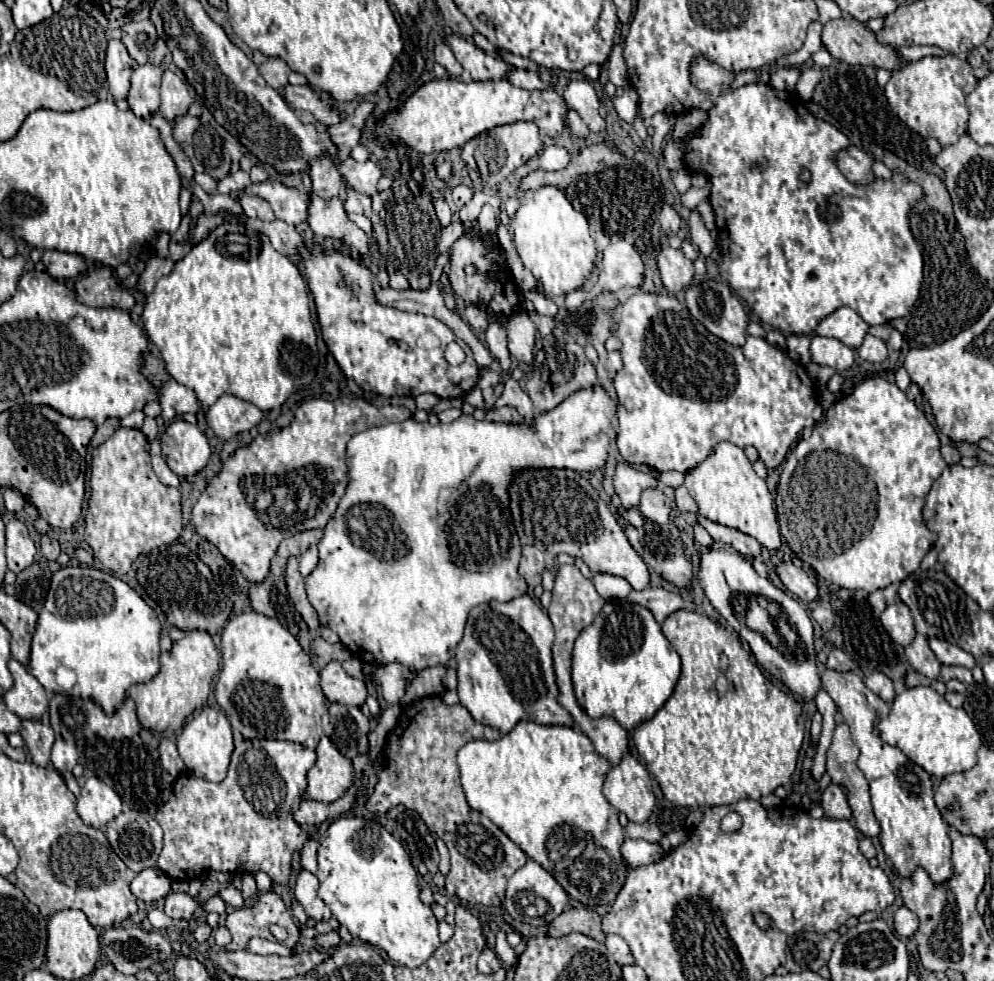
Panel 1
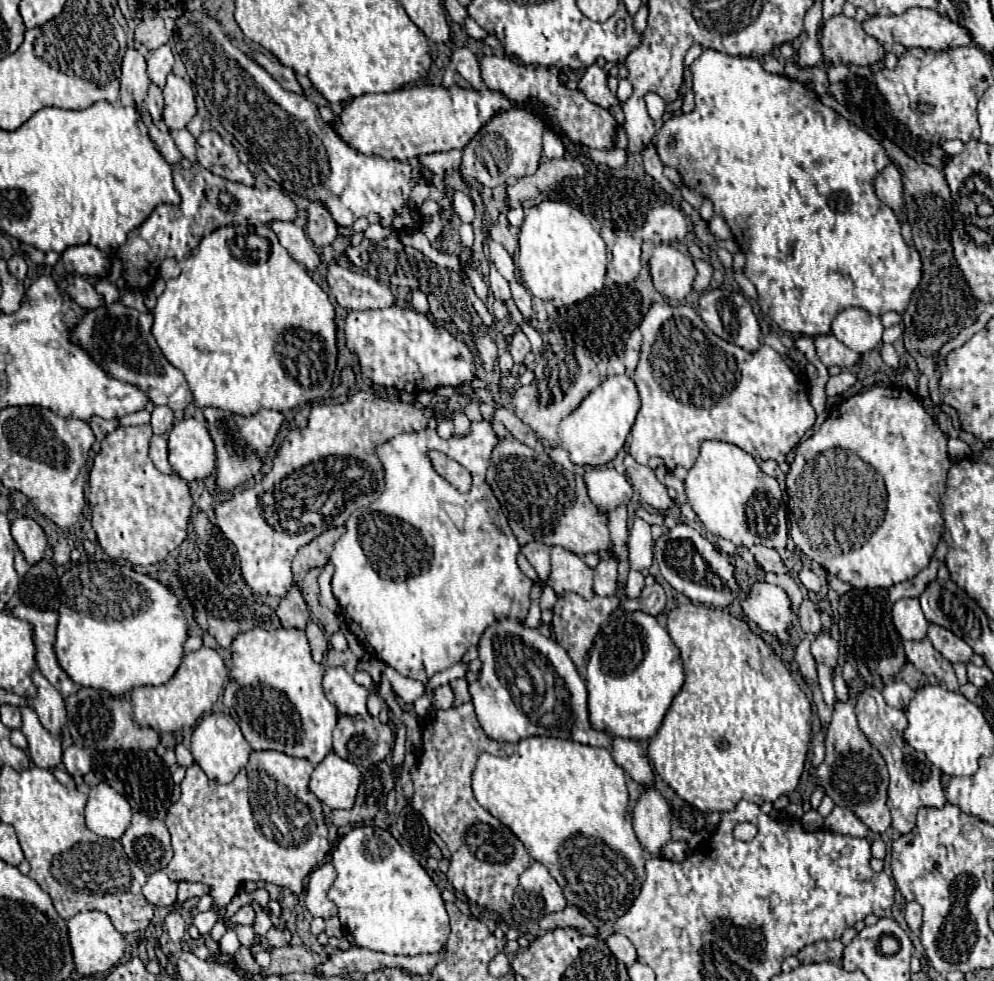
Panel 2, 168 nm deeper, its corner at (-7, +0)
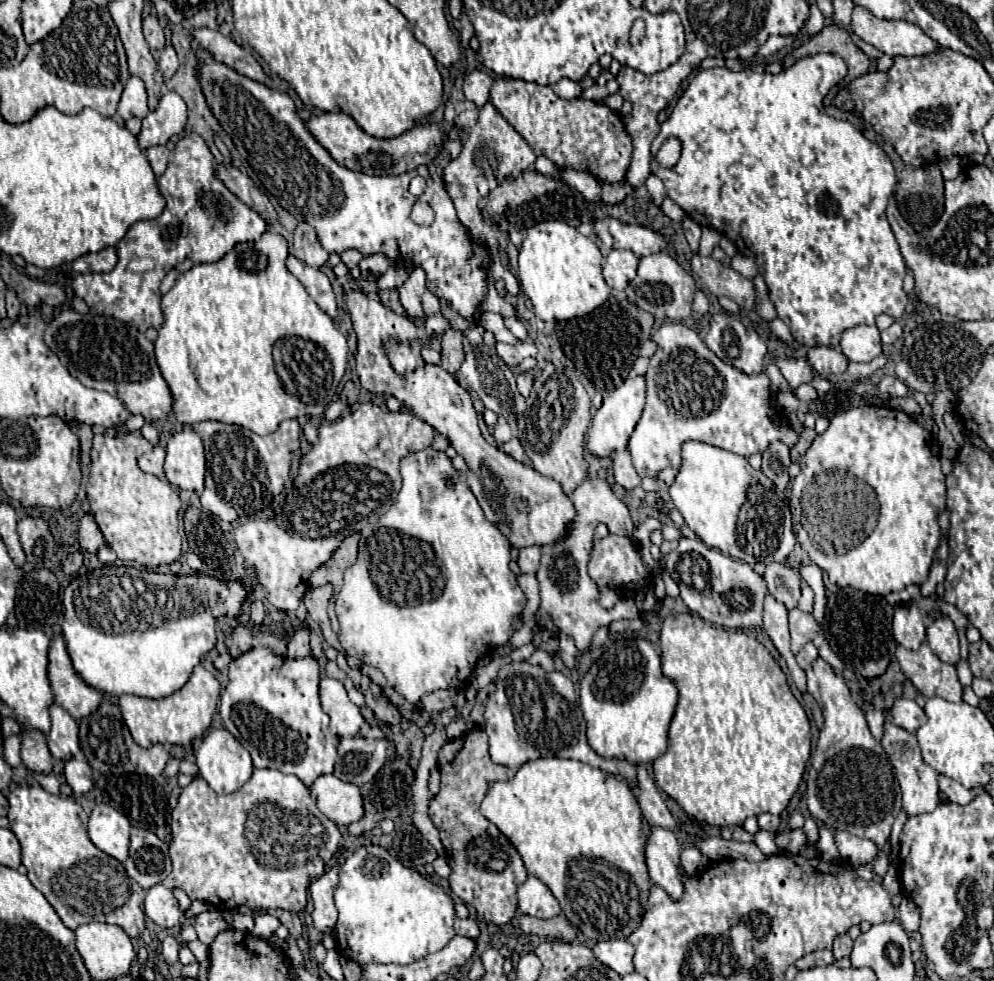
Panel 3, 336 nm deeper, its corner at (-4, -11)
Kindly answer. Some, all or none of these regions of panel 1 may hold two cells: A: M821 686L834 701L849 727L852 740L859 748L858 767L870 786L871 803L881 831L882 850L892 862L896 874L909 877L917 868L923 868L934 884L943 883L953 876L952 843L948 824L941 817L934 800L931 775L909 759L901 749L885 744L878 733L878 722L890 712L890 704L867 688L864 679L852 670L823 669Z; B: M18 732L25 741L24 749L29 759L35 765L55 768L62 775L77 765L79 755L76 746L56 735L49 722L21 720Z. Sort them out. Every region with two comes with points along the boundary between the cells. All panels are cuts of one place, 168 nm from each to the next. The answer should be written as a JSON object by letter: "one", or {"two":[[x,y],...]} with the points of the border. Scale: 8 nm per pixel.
{"A":"one","B":{"two":[[57,735],[50,750],[49,763],[51,766]]}}

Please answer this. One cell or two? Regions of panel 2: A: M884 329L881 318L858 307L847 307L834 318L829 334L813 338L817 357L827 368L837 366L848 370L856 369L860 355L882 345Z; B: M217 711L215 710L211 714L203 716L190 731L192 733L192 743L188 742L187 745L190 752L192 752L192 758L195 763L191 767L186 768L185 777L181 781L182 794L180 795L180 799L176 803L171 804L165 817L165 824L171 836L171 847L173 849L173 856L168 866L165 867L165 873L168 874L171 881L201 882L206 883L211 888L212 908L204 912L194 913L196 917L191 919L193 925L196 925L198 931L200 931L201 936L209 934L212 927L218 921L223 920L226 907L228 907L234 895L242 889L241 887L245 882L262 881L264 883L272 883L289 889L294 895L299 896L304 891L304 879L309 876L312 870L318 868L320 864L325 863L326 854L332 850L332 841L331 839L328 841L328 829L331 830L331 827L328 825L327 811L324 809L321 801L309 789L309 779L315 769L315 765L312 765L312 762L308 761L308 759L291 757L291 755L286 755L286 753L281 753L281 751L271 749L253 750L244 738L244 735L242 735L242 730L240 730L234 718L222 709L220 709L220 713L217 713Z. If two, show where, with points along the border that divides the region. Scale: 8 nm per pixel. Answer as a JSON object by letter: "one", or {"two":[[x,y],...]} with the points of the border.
{"A":{"two":[[830,334],[833,334],[859,355]]},"B":{"two":[[253,750],[248,755],[245,765],[226,783],[211,780],[195,763]]}}

